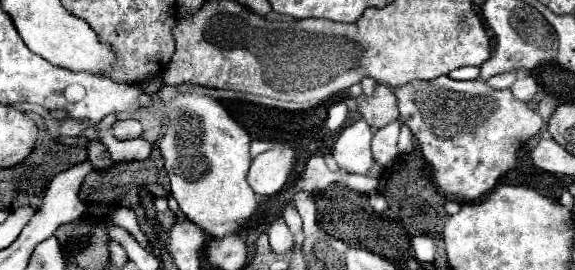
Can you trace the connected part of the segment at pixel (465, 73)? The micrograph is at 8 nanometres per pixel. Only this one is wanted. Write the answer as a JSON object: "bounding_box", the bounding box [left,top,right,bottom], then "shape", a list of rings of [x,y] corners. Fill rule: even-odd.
{"bounding_box":[449,66,480,80],"shape":[[[466,66],[466,68],[460,68],[460,70],[453,70],[449,76],[454,80],[476,80],[478,74],[480,74],[480,68]]]}

